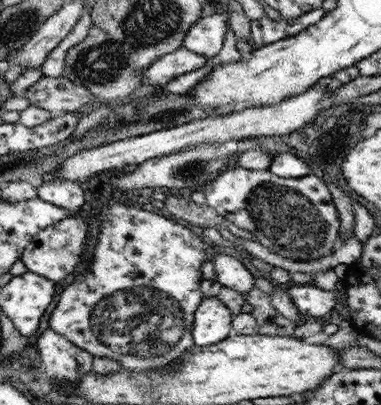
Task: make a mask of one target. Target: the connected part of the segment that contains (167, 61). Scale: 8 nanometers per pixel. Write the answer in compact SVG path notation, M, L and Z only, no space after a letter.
M178 48L158 58L150 68L142 72L142 83L154 85L154 87L166 86L170 80L188 74L192 70L198 70L206 64L206 57L202 57L186 49Z

